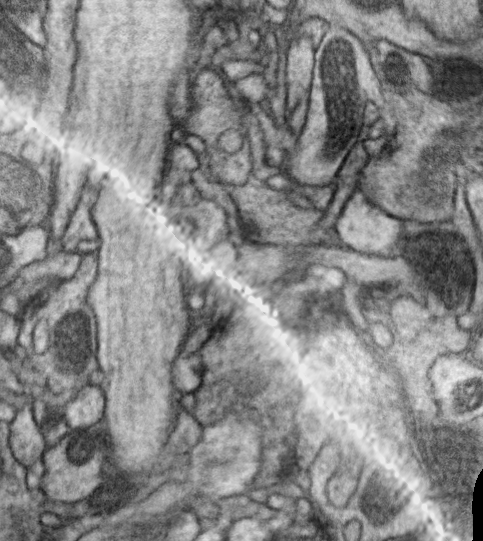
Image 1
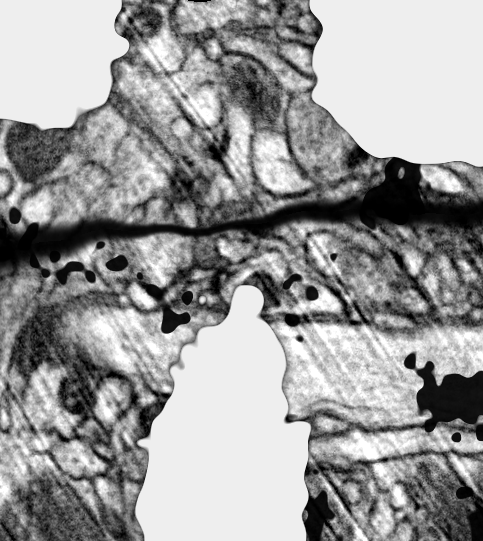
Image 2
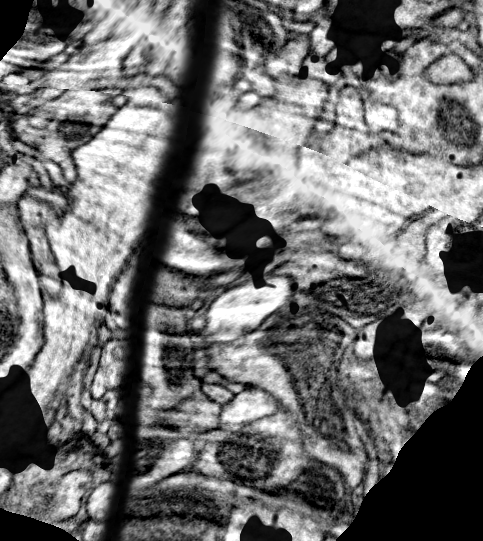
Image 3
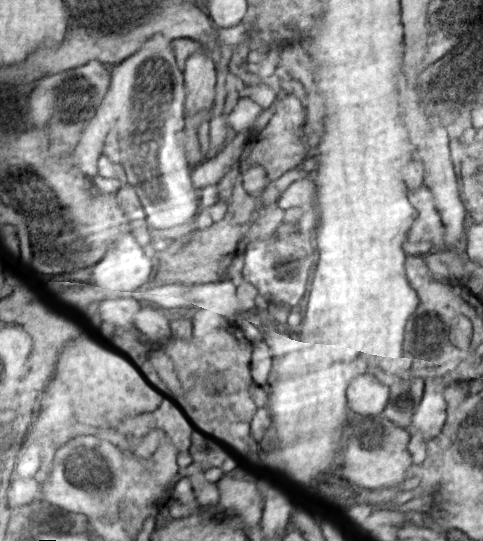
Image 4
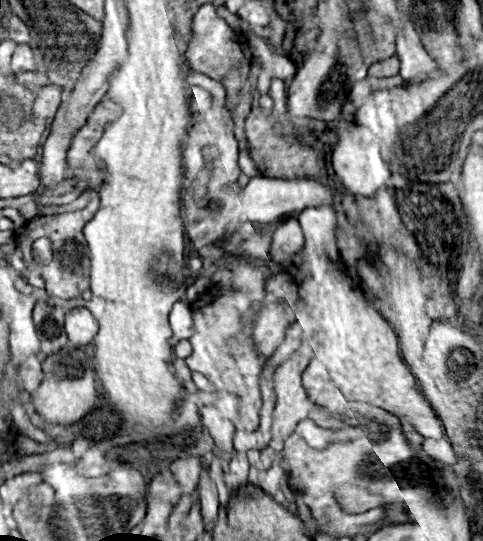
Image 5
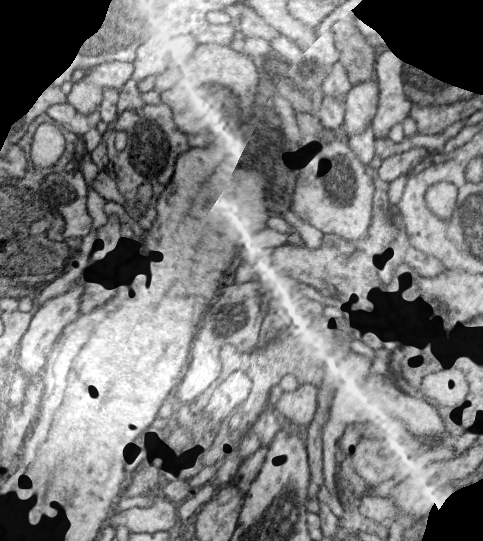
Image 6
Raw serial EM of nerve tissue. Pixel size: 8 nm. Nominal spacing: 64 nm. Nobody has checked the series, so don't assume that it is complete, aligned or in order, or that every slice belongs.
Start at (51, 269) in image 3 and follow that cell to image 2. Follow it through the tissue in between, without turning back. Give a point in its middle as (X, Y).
(325, 423)

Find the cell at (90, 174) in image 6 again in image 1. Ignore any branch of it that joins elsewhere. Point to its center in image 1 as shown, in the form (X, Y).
(9, 303)

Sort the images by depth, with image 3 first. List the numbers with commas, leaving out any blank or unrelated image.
3, 5, 4, 1, 2, 6

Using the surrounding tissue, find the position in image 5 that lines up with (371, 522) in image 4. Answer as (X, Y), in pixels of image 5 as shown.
(71, 459)

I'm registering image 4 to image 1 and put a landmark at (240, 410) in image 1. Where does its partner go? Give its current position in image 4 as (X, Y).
(223, 407)

